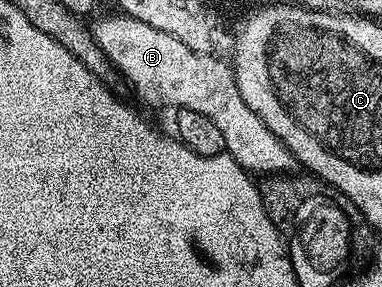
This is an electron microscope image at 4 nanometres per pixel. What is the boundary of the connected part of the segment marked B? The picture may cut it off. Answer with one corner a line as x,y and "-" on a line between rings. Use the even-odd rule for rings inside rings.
119,17
100,18
91,23
90,29
112,69
132,85
133,92
146,105
173,106
176,112
193,109
208,116
222,132
225,151
253,176
284,176
291,171
288,169
294,166
292,153
259,116
250,112
250,104
238,92
235,69
229,63
227,66
222,59
212,58
211,53
194,52
174,35
158,32
158,28
150,28
150,24
142,24
137,18

